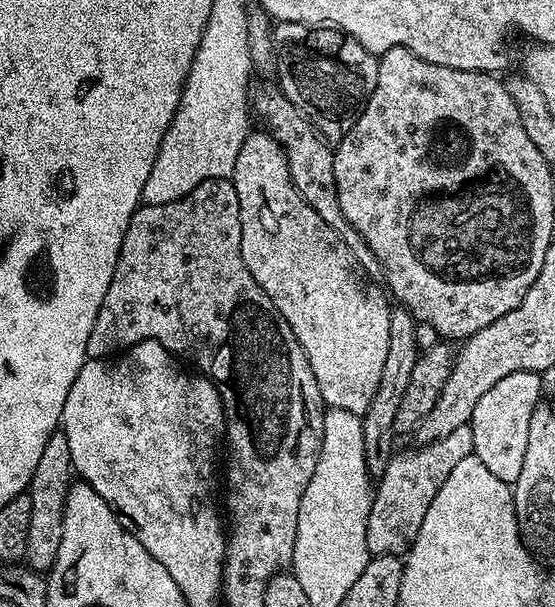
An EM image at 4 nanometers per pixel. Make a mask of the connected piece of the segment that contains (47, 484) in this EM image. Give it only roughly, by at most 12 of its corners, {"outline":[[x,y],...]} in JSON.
{"outline":[[49,436],[31,477],[25,562],[50,572],[73,481],[69,440]]}

